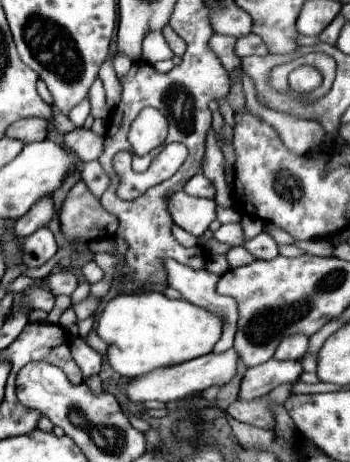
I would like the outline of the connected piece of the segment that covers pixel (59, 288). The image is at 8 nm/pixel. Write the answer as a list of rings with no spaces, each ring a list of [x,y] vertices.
[[[59,269],[59,271],[53,271],[49,277],[47,277],[47,283],[49,283],[49,289],[55,297],[59,295],[71,295],[75,289],[77,289],[77,279],[71,271],[67,269]]]

